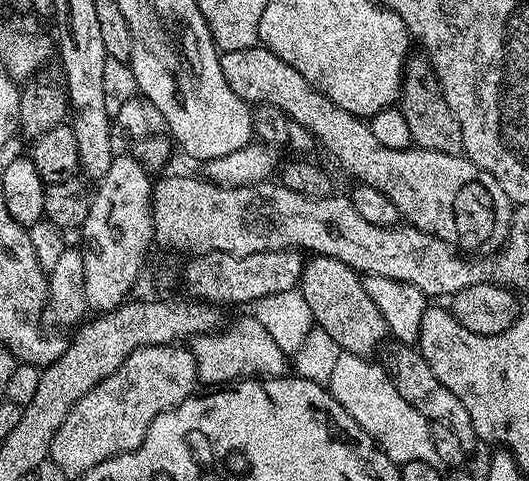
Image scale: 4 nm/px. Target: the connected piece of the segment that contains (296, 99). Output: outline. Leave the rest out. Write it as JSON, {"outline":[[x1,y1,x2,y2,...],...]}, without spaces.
{"outline":[[261,44,240,51,222,53,219,61,220,71,228,87,236,91,240,100,254,107,260,104,272,104,273,107,278,107,280,111,287,114,297,128,299,125,300,128,307,129,338,160,339,167,347,169,355,177,353,179,355,182,368,187,376,187,376,191,383,193,397,207,399,218,405,219,415,229,438,237,459,251,474,251,470,249,494,251,505,242,506,236,510,234,512,203,504,187,492,175,488,175,488,171,476,167,476,163,469,161,465,155,428,151,417,147,402,150,384,147,363,118,354,117,338,105,332,104,324,94,319,93,306,82,304,75,300,75,300,71,288,67,284,59,262,48]]}

